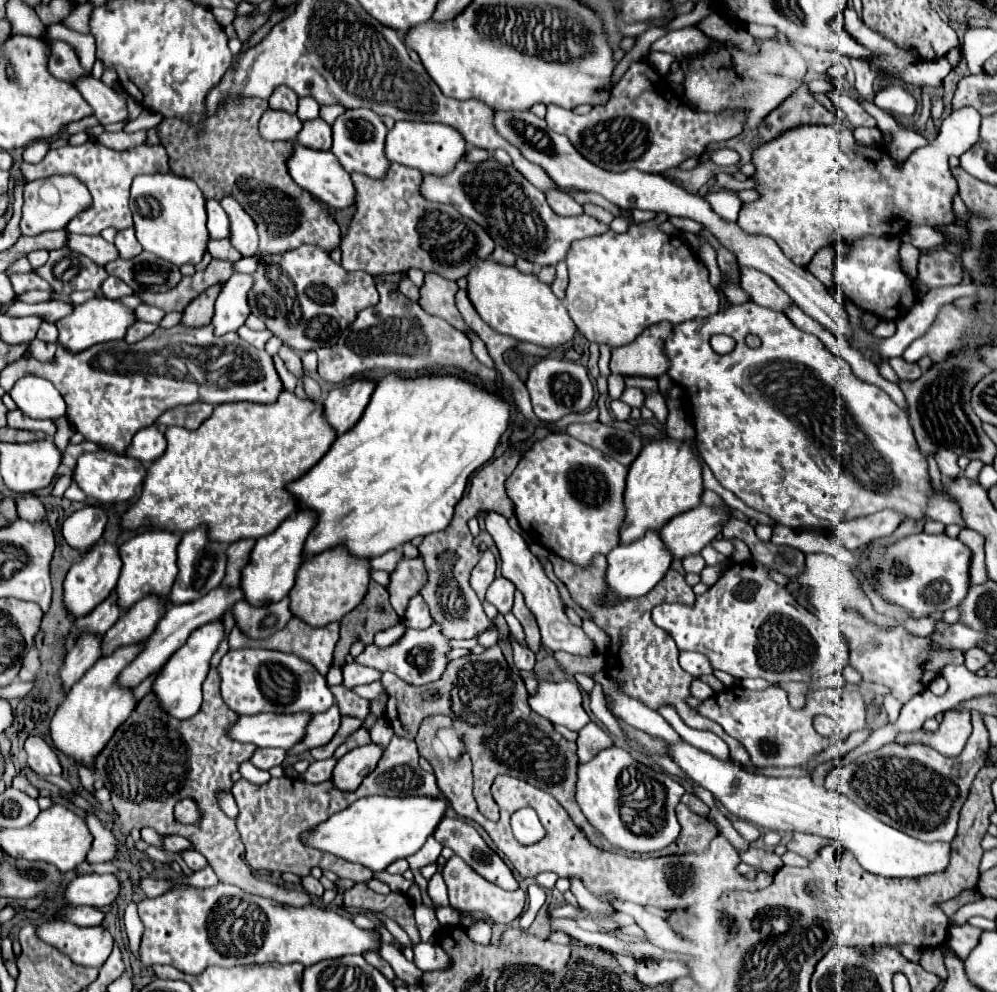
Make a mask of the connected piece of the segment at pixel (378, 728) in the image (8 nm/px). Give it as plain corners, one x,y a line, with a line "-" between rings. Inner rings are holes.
379,718
373,726
371,726
371,738
375,744
381,744
381,748
389,746
389,740
393,738
393,728
385,718

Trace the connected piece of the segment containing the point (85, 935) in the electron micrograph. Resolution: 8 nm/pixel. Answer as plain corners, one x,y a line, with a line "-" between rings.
43,922
37,936
71,958
73,964
101,968
113,950
113,936
105,926
81,928
69,922

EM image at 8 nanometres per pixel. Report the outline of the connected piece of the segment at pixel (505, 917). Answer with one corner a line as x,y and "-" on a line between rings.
453,856
447,860
447,864
443,866
443,880
445,880
447,890
449,890
451,908
465,910
465,912
481,910
481,912
487,912
495,922
501,922
501,924
509,924
511,920
515,920
525,906
527,894
521,888
509,892
509,890
503,890
503,888
487,882
473,868
469,868
459,856

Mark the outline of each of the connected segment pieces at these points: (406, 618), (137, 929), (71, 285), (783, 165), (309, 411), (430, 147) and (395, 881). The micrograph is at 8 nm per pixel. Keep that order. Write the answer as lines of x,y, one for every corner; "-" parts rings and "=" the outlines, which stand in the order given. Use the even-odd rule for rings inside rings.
421,596
411,598
411,602
409,602
409,606
407,606
407,610
405,610
401,620
409,628
415,628
415,630
425,630
425,628
429,628
435,622
431,612
429,612
429,606
425,604
425,600
=
131,902
124,911
124,925
129,939
130,949
139,960
139,945
144,931
144,926
138,916
137,905
=
69,248
51,250
47,264
41,266
37,274
61,296
69,296
75,290
93,290
101,296
101,282
107,278
103,266
=
963,106
953,110
953,114
943,122
937,140
923,148
917,148
901,166
895,166
887,152
879,148
865,148
855,142
853,132
845,126
799,126
777,140
767,142
765,146
753,152
753,164
757,168
755,180
759,182
757,192
761,200
745,204
739,212
737,224
753,234
771,236
783,254
797,266
807,266
813,254
841,236
845,242
851,242
859,236
873,234
873,236
899,236
911,226
919,224
953,224
955,216
951,214
953,194
957,194
957,182
947,168
947,158
953,154
963,154
979,140
979,126
981,114
971,108
=
283,388
273,404
227,402
215,406
213,416
209,416
197,430
171,426
167,428
165,438
167,450
149,466
143,492
125,512
123,526
155,526
171,532
187,532
189,528
205,524
209,526
209,536
213,540
233,544
243,538
263,538
271,534
283,520
299,510
295,498
287,492
287,484
301,478
327,454
337,432
327,424
321,402
299,398
295,392
=
395,122
393,130
389,130
385,140
387,160
417,168
421,172
435,172
441,176
445,172
451,172
453,164
457,164
465,152
467,144
465,140
461,140
461,134
455,128
433,122
=
386,870
381,872
375,872
374,878
377,878
390,887
391,891
407,893
409,888
415,883
415,880
407,880
402,875
399,874
389,874

